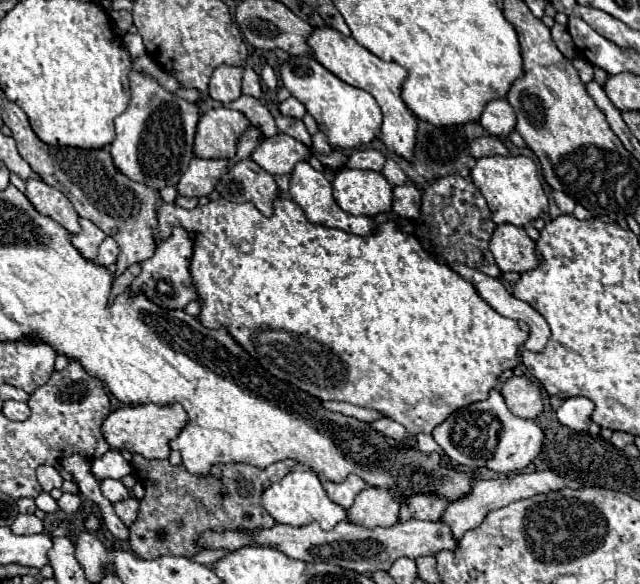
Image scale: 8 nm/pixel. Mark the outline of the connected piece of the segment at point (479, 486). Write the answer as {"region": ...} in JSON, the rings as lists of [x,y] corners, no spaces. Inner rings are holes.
{"region":[[[543,470],[543,472],[533,472],[533,474],[515,474],[515,476],[499,476],[495,480],[477,480],[473,484],[473,490],[469,496],[457,500],[457,502],[451,502],[449,508],[445,508],[443,516],[441,516],[441,522],[445,522],[451,532],[453,532],[453,538],[455,540],[461,540],[461,536],[467,532],[467,530],[473,530],[477,528],[477,524],[481,524],[481,520],[491,512],[491,510],[497,510],[497,508],[503,508],[511,502],[517,502],[517,500],[523,500],[523,498],[531,498],[535,494],[541,494],[541,492],[549,492],[549,490],[559,490],[559,488],[579,488],[583,484],[593,484],[593,482],[579,482],[579,480],[573,480],[569,476],[559,476],[551,470]]]}

